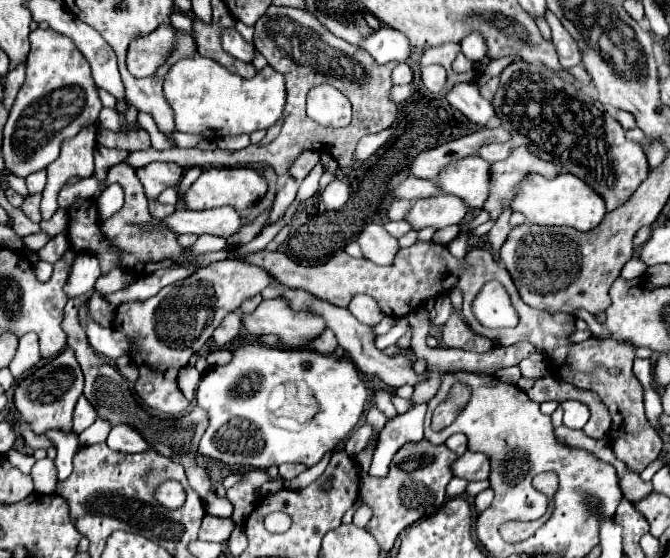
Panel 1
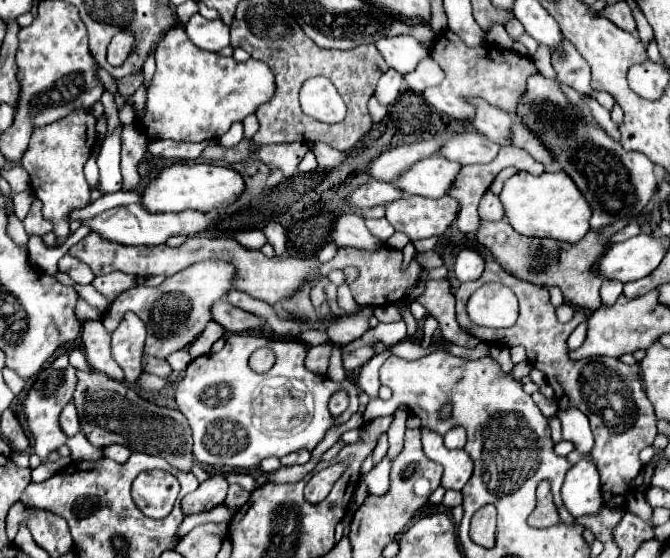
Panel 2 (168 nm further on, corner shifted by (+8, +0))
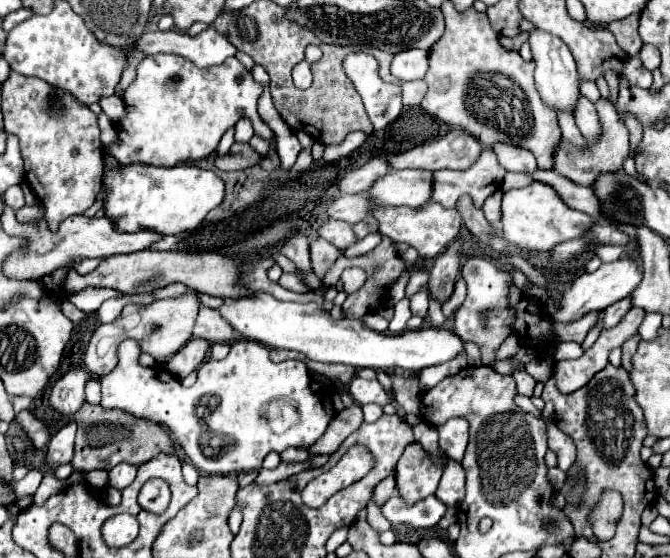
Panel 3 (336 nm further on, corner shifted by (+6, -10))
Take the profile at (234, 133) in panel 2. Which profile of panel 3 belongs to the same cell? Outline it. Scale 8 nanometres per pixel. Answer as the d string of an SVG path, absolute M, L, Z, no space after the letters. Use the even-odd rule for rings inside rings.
M241 119L237 125L235 125L235 141L239 143L245 143L253 137L253 127L251 127L251 121L249 119Z

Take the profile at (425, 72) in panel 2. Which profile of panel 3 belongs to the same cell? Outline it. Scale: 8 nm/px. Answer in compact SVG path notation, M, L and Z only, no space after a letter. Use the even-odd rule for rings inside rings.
M407 81L401 87L403 87L403 105L405 107L419 105L423 95L427 93L427 83L423 83L423 81Z

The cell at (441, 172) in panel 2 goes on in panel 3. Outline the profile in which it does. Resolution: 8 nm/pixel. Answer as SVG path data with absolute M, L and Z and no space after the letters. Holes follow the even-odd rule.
M403 169L389 171L371 187L371 195L381 207L405 205L405 207L423 207L431 201L433 173L425 169Z

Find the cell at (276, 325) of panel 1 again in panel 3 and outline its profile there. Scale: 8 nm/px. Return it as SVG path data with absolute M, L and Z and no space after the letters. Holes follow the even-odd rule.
M201 307L193 329L193 337L207 339L211 343L233 343L239 339L239 333L221 317L217 309Z

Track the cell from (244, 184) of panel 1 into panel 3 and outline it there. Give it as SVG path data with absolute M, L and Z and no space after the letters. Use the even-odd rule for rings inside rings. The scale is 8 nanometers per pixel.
M135 165L135 167L123 167L121 171L119 169L111 169L111 171L107 171L103 175L103 183L111 189L111 193L107 195L105 205L103 205L105 215L109 219L115 219L115 227L119 227L119 231L127 231L127 233L133 233L133 231L139 231L139 229L151 229L151 231L155 229L155 231L159 231L163 235L177 235L177 233L183 233L183 231L193 231L193 229L197 229L203 223L203 219L207 217L209 211L213 211L215 207L219 207L223 203L223 197L225 197L225 183L213 171L205 171L205 169L191 167L191 165L179 165L179 167L147 167L147 165Z

